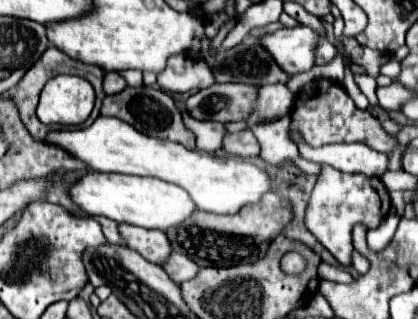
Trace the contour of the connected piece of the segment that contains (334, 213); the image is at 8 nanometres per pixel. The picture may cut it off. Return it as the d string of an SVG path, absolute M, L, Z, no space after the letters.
M323 165L307 205L305 227L343 267L347 267L351 265L351 251L353 251L351 229L357 223L367 225L367 229L375 229L387 217L389 209L391 209L389 195L387 191L383 191L383 185L379 183L379 179L367 177L363 173L343 173L343 171L331 169L329 165Z

